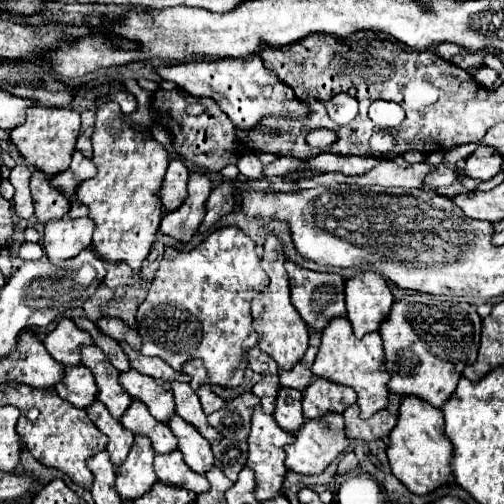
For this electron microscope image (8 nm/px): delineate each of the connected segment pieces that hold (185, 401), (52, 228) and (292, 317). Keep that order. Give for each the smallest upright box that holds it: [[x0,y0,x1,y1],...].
[[172,383,220,443],[42,217,94,265],[252,235,308,371]]

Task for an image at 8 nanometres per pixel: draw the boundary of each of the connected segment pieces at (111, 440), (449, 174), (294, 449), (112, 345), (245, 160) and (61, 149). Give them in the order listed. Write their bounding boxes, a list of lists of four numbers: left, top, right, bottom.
[[88,401,134,467],[424,165,456,189],[286,415,350,475],[76,319,130,371],[236,153,264,179],[10,107,80,177]]

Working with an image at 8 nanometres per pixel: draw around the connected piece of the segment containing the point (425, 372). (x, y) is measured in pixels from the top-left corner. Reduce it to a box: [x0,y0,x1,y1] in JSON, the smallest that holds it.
[380,299,482,407]

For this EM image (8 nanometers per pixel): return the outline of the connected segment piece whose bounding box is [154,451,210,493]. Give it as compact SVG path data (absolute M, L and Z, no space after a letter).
M172 451L170 455L156 455L154 469L156 469L158 481L164 485L182 487L194 493L204 493L210 489L210 483L204 475L198 475L190 471L190 467L186 467L180 451Z

